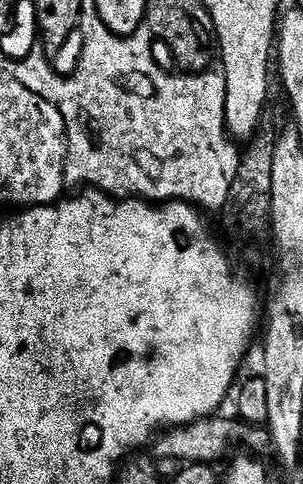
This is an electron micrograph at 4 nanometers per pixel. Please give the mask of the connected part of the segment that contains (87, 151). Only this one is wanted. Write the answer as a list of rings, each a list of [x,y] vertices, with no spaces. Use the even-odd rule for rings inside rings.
[[[140,30],[130,38],[114,34],[106,38],[108,40],[100,46],[99,52],[84,54],[79,69],[72,76],[54,76],[35,58],[26,61],[31,71],[25,76],[27,88],[57,106],[65,118],[68,181],[76,180],[83,184],[79,186],[98,190],[112,198],[186,202],[203,210],[228,206],[241,152],[239,148],[235,149],[236,141],[229,135],[227,77],[219,70],[179,76],[166,72],[151,53],[153,37],[147,30]],[[39,76],[43,76],[44,84],[39,84]]]

